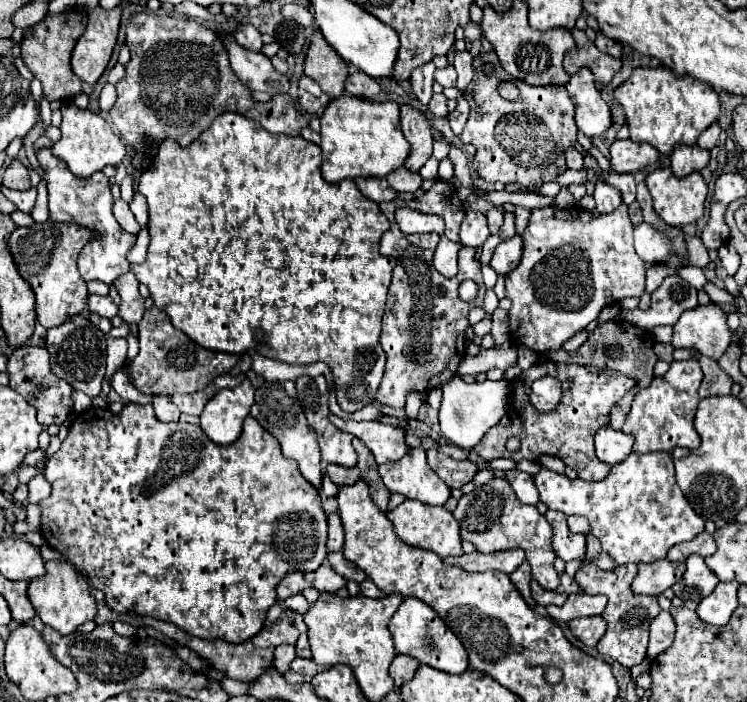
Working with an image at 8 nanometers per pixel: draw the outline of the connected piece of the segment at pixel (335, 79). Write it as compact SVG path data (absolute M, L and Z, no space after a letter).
M318 29L314 31L310 41L304 73L312 77L330 99L336 99L344 93L348 65L334 49L330 49L330 45L326 43L324 35Z

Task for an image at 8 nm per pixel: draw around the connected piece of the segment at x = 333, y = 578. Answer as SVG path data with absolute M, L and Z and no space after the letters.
M320 565L316 571L312 573L304 573L306 581L314 583L314 587L322 593L322 591L330 591L336 593L338 589L346 587L346 579L338 577L338 573L334 573L334 569L330 569L330 565Z

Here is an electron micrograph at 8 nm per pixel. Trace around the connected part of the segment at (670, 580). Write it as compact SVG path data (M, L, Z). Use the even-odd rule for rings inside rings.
M654 561L654 565L638 565L632 591L638 595L660 595L684 575L684 561Z

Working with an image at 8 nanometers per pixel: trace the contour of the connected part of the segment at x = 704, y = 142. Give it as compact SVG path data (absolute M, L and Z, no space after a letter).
M718 121L714 123L714 125L710 125L700 137L698 137L698 145L702 147L702 149L712 149L712 147L716 147L718 145L718 137L720 137L720 125L718 125Z

